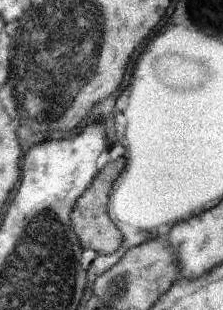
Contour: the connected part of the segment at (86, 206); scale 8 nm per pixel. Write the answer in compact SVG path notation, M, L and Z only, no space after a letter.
M125 157L118 159L118 161L106 161L104 169L96 174L88 189L76 200L74 209L70 214L72 229L78 236L80 245L83 249L94 249L97 255L113 254L118 251L122 243L122 232L107 214L107 203L114 187L114 181L122 173L124 165L126 165Z

